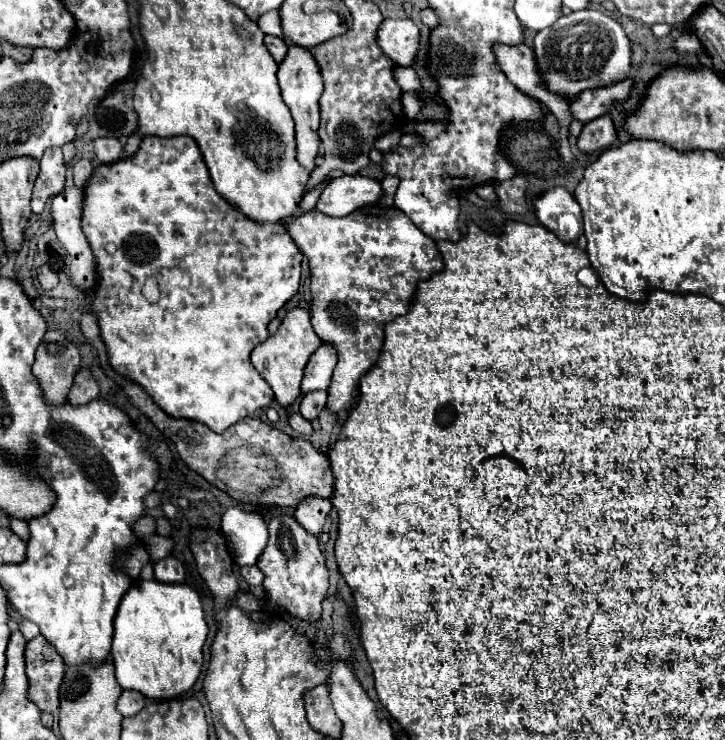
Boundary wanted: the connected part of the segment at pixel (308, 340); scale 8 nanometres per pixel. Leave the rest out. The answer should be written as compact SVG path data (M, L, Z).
M294 308L282 320L278 332L252 350L254 368L270 384L274 398L282 408L290 408L292 402L300 396L300 382L302 382L304 366L310 360L310 356L316 352L316 348L320 348L320 344L322 344L322 340L320 340L320 336L316 336L316 332L312 328L310 314L304 312L302 308Z

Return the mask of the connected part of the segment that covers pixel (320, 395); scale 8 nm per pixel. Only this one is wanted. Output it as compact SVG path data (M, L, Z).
M308 392L308 394L304 394L304 398L300 402L300 414L306 420L314 420L322 412L322 408L326 406L326 398L328 398L328 392Z

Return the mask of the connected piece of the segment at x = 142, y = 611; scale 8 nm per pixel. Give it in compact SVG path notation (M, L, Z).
M136 580L122 596L114 616L112 636L112 662L116 668L116 680L126 690L138 690L142 696L152 700L168 700L188 692L202 670L202 646L206 642L208 624L200 596L186 584L162 584L156 580Z

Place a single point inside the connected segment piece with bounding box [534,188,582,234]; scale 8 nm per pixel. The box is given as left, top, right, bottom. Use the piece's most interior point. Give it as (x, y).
(552, 203)

